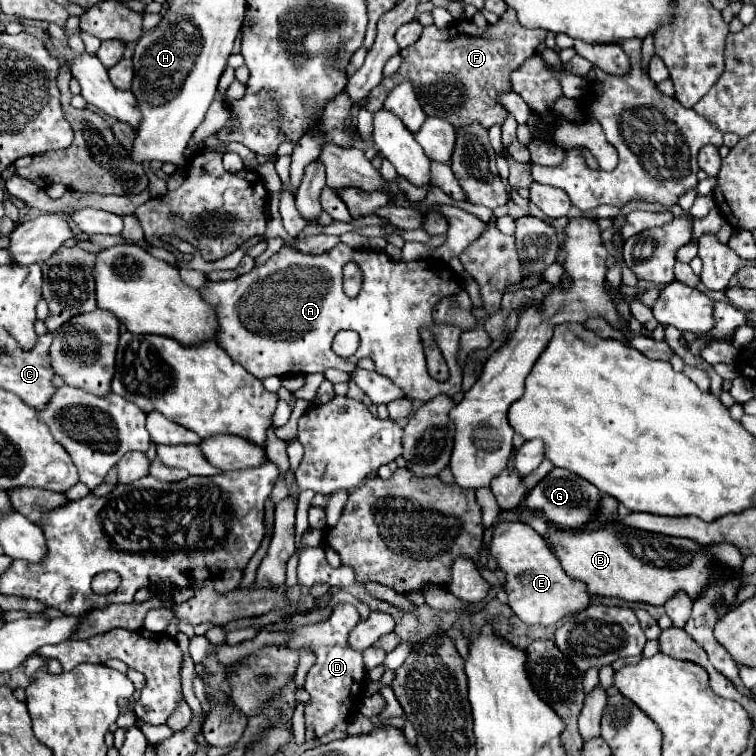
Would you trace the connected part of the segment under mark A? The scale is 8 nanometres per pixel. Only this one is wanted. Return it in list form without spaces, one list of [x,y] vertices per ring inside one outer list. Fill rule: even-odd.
[[[339,242],[335,248],[331,248],[321,256],[301,254],[291,246],[283,246],[263,266],[257,266],[251,272],[237,276],[235,280],[207,282],[199,292],[203,300],[215,306],[217,310],[219,346],[259,380],[267,376],[285,376],[285,374],[315,374],[315,372],[323,374],[327,368],[339,368],[343,372],[351,372],[357,368],[357,362],[361,358],[371,358],[377,366],[377,372],[391,378],[399,388],[403,388],[407,398],[429,402],[437,394],[455,396],[461,390],[461,372],[457,366],[459,328],[449,324],[435,324],[431,318],[433,306],[447,296],[459,294],[459,290],[461,290],[459,278],[443,262],[437,260],[395,262],[385,252],[359,250]],[[347,262],[355,262],[361,268],[361,276],[363,276],[363,286],[355,298],[349,298],[343,292],[343,266]],[[421,326],[429,326],[433,330],[435,340],[441,352],[445,354],[449,374],[451,374],[447,382],[437,382],[427,374],[425,354],[419,338]],[[339,330],[357,330],[357,334],[361,334],[361,344],[351,358],[341,358],[331,350],[331,342]]]

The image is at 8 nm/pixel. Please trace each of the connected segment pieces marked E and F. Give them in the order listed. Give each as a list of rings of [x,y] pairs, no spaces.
[[[501,522],[493,534],[491,554],[497,558],[499,568],[507,572],[505,592],[509,596],[509,606],[525,624],[551,626],[567,614],[581,612],[589,606],[589,594],[583,590],[583,584],[561,570],[551,548],[529,524]]]
[[[507,8],[497,24],[487,24],[485,28],[475,26],[471,20],[455,22],[443,30],[427,26],[415,46],[401,50],[401,56],[405,58],[401,68],[369,92],[363,108],[371,114],[377,112],[387,94],[399,82],[409,80],[427,116],[443,118],[455,128],[463,128],[473,122],[479,122],[485,130],[495,124],[503,126],[507,112],[495,102],[495,96],[511,90],[507,82],[511,70],[519,68],[529,56],[535,54],[537,46],[545,40],[545,34],[545,30],[523,30],[515,18],[515,10],[511,8]]]

